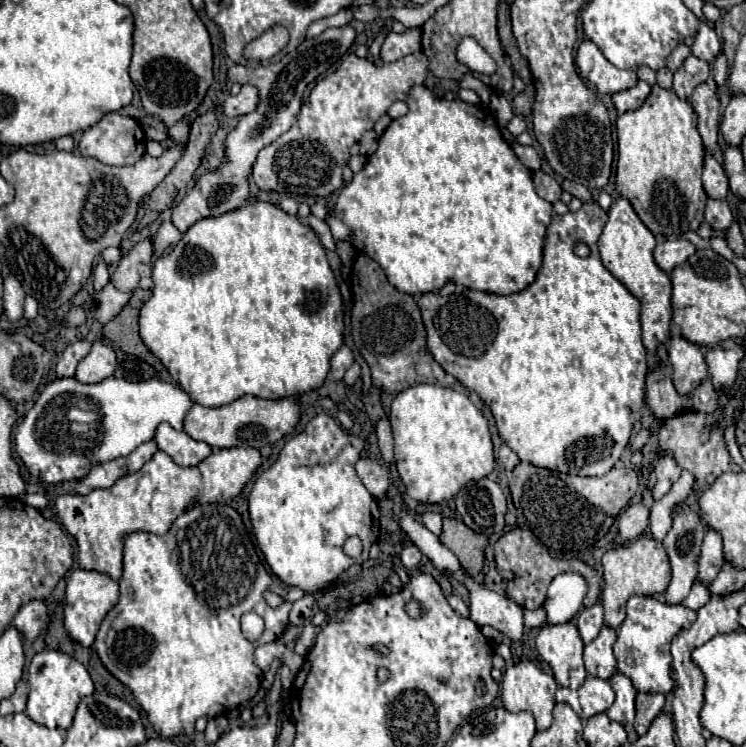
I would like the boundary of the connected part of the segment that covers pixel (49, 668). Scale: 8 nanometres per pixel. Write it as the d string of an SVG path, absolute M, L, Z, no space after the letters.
M45 649L33 657L27 675L29 675L29 687L31 689L29 689L25 713L35 723L45 725L49 729L55 729L55 727L69 729L73 723L79 701L85 695L93 693L93 681L89 677L89 671L85 669L85 665L67 653Z

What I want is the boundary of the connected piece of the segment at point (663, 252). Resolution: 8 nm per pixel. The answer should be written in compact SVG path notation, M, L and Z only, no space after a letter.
M675 239L675 241L659 241L655 247L655 263L659 265L659 269L663 269L665 273L671 273L675 267L683 265L687 261L689 255L695 253L693 243L689 243L687 239Z

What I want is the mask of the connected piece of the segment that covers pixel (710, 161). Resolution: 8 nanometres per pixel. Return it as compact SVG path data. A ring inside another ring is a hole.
M705 155L705 167L703 167L703 187L707 191L709 197L717 197L719 201L723 201L729 193L729 181L727 181L727 175L721 167L721 163L711 157L711 155Z

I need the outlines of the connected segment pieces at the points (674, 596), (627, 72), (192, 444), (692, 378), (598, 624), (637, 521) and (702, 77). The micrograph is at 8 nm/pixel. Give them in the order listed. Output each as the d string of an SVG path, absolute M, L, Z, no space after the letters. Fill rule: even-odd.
M681 505L673 509L673 527L667 533L667 537L663 539L663 545L667 549L669 561L671 561L671 569L673 569L673 579L667 587L665 593L665 601L667 603L681 603L685 599L685 595L689 593L693 581L697 579L697 557L701 553L701 543L705 537L705 523L701 519L699 513L695 513L691 507Z
M585 39L579 45L577 67L579 67L581 75L599 89L599 93L611 95L611 93L629 89L629 87L637 85L637 81L639 81L637 73L633 69L619 69L619 67L611 65L591 39Z
M161 423L157 427L155 443L181 467L193 467L211 453L211 447L207 443L195 441L185 431L173 429L169 423Z
M673 333L667 341L669 361L673 365L673 385L679 393L691 393L707 377L705 357L697 343L687 341L679 333Z
M595 603L587 609L583 609L577 617L577 627L579 627L579 633L581 633L581 639L583 643L589 643L597 637L599 629L603 627L603 605L601 603Z
M643 503L629 505L623 509L623 513L617 517L619 521L619 531L617 531L617 541L627 543L637 539L649 525L649 509Z
M689 55L673 75L673 91L681 99L687 99L693 95L693 89L697 85L707 81L707 77L709 77L709 63L701 61L699 57Z

